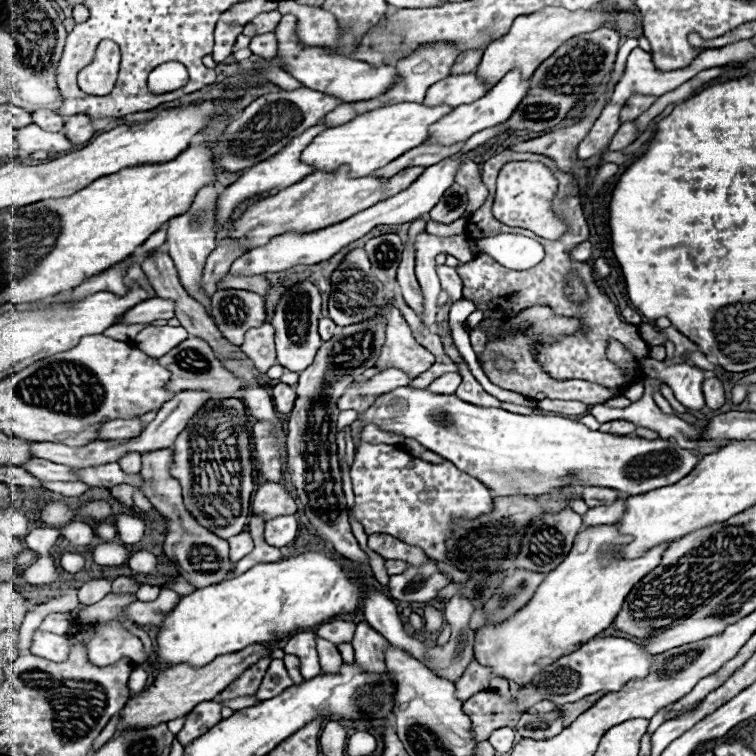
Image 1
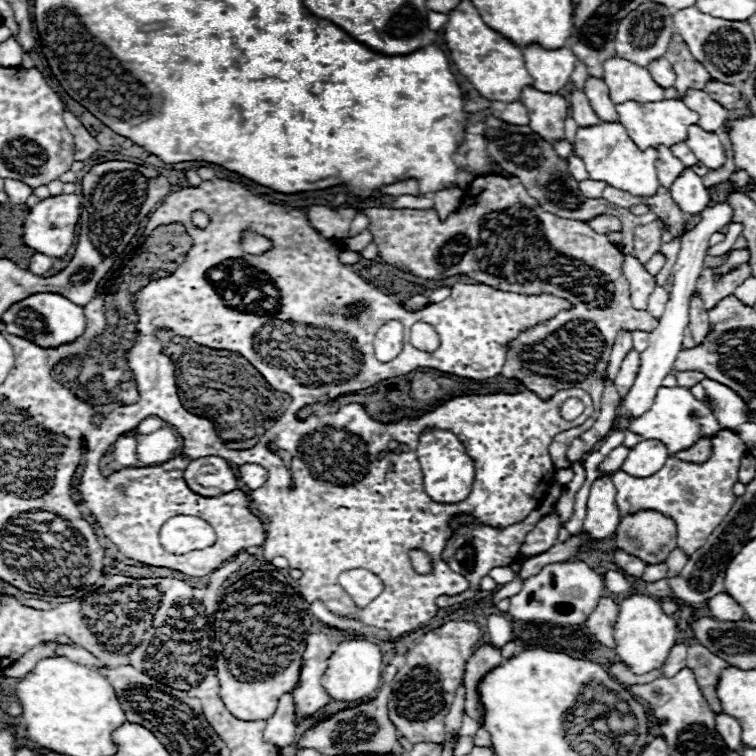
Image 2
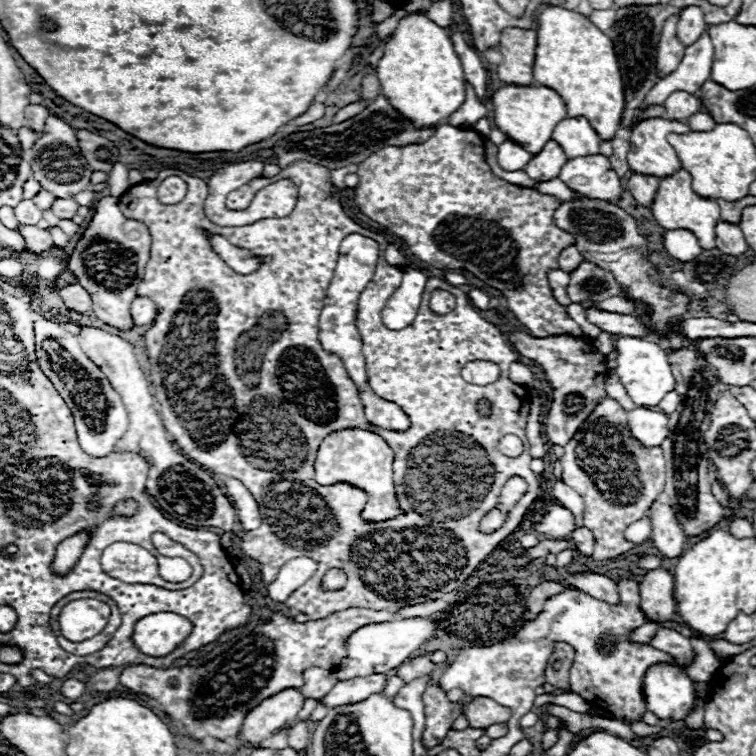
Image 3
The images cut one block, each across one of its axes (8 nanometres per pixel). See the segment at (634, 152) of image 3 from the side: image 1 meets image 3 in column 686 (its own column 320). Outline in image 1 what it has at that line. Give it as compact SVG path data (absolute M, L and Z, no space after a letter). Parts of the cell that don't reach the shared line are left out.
M316 124L316 126L308 128L304 134L296 136L288 146L284 146L276 156L272 156L272 158L268 158L268 160L264 160L264 162L260 162L260 164L254 164L254 166L252 166L246 174L242 174L232 186L224 188L224 192L222 192L220 198L218 198L218 226L224 224L224 222L228 220L228 216L232 214L232 210L234 210L240 202L244 202L246 198L250 198L250 196L254 196L254 194L258 194L258 192L268 192L268 190L272 190L272 188L288 188L290 184L296 184L296 182L300 182L304 176L312 174L314 170L312 170L308 164L300 162L300 152L302 152L324 128L326 128L326 126L322 126L322 124Z

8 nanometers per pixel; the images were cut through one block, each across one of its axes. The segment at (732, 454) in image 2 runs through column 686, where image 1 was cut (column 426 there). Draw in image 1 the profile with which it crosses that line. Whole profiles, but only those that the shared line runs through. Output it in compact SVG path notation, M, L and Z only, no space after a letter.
M358 442L350 476L356 494L354 516L358 518L358 522L362 522L366 534L392 534L394 538L410 546L422 548L432 560L446 562L450 566L454 564L448 562L446 542L452 538L456 520L472 520L476 516L482 516L484 512L492 512L492 502L490 502L492 492L480 480L460 472L452 462L430 464L418 460L412 454L408 454L402 446Z

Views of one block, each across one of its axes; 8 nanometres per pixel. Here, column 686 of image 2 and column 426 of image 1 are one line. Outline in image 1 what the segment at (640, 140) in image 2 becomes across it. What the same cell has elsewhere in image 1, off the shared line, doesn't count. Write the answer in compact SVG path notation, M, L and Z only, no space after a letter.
M400 102L384 108L374 108L370 112L358 114L350 122L334 128L326 128L304 148L300 160L310 164L314 170L336 172L340 166L348 166L348 174L354 178L370 176L374 170L384 168L404 152L420 146L428 138L428 126L438 122L442 116L452 112L448 106L434 106L428 108L424 104L414 102Z

